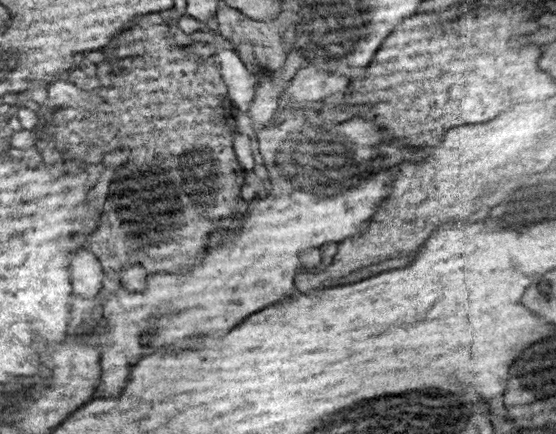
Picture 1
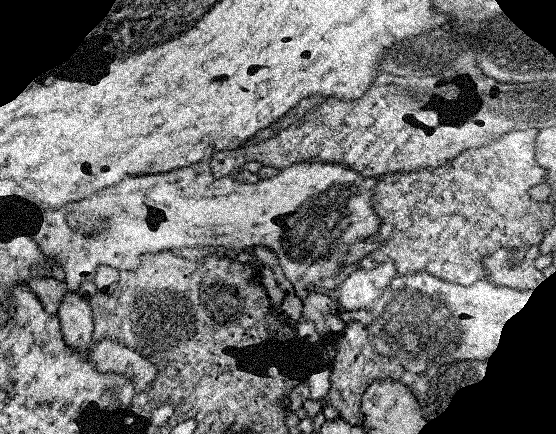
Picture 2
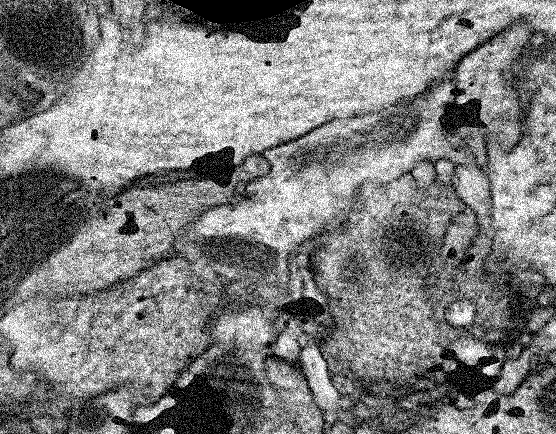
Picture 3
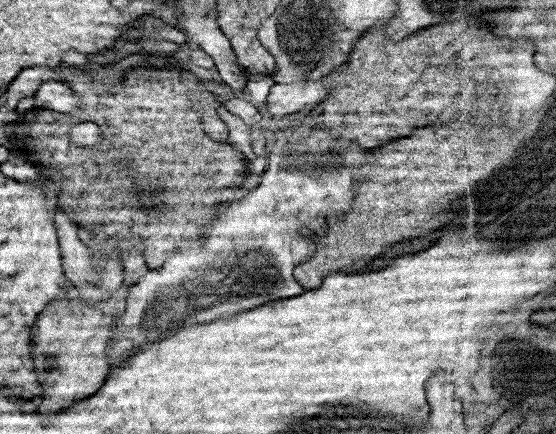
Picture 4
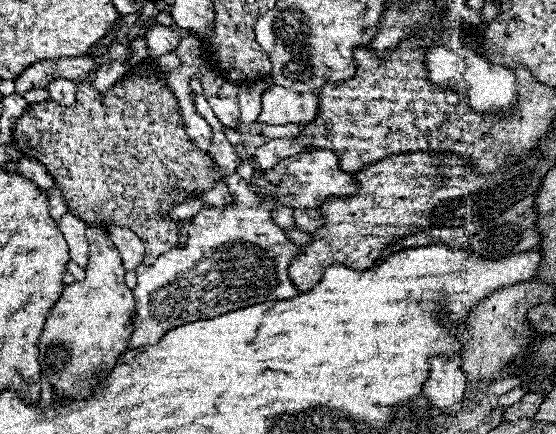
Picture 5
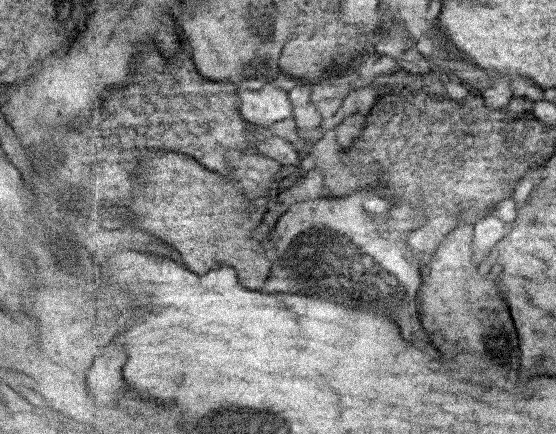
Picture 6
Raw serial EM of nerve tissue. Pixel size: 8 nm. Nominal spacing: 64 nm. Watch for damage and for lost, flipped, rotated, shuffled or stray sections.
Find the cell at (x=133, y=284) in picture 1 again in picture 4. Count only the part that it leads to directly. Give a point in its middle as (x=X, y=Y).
(x=133, y=264)

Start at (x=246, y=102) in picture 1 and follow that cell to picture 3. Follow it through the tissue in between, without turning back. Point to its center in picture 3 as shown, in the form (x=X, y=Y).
(x=313, y=364)

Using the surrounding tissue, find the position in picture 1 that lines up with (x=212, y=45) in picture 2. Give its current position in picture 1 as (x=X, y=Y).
(x=373, y=371)

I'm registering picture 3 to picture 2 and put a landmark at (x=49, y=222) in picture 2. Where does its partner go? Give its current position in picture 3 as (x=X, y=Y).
(x=430, y=98)

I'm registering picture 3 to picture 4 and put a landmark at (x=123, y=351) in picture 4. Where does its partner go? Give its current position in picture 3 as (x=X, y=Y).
(x=437, y=96)

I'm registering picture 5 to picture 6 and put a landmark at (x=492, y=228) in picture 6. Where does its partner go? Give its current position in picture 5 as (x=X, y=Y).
(x=69, y=225)

